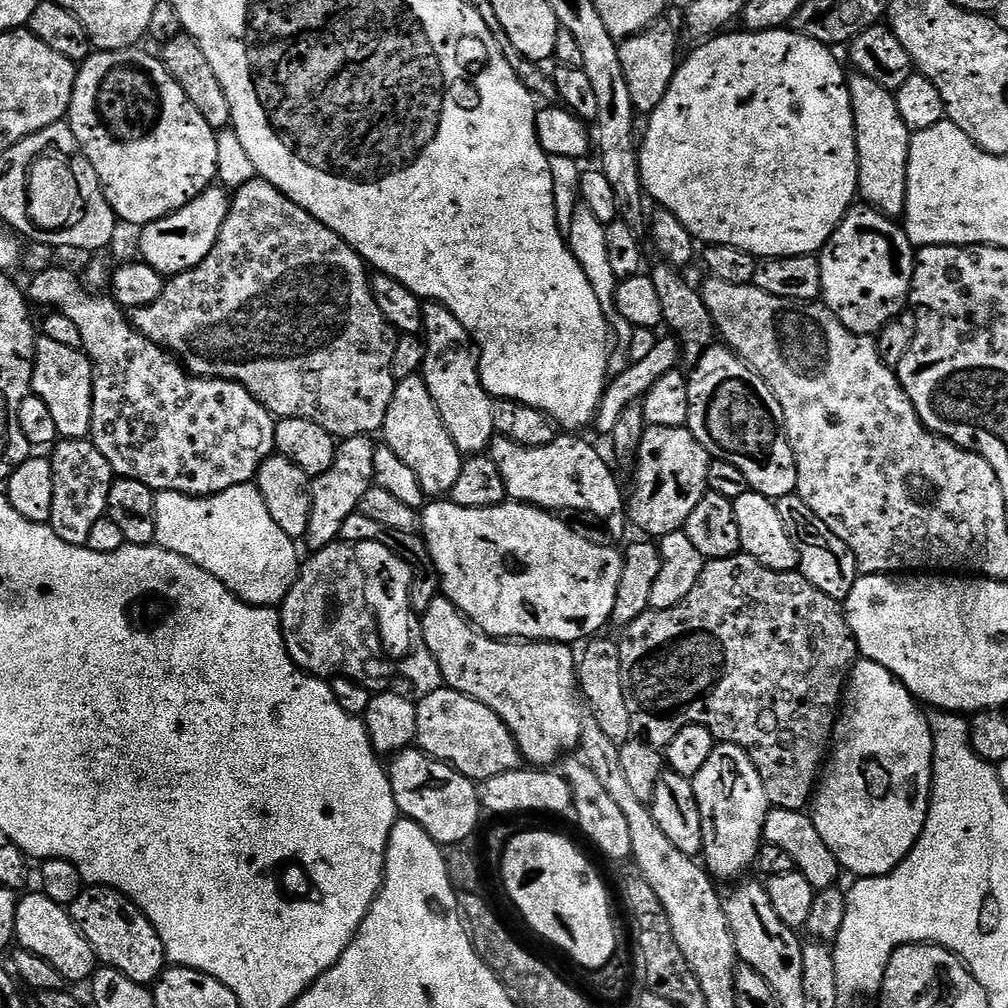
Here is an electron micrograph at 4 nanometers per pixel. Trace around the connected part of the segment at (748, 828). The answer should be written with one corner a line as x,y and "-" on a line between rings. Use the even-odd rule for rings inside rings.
717,743
716,749
706,758
706,766
691,777
692,789
698,802
698,814
702,818
702,863
717,881
735,881
753,863
757,863
764,838
764,823
770,811
762,778
750,762
747,752
736,744

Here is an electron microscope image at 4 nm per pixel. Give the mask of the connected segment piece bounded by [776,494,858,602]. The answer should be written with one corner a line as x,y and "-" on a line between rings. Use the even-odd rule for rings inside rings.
783,496
776,501
776,509
778,514
782,514
786,534
790,534
796,547
800,559
800,573
814,586
818,586
822,594
841,602
847,600
850,590
854,590
854,582
858,579
856,559
850,546
846,546
842,538
835,536
830,526
826,526
826,522
822,522
822,518
818,518
818,514
814,514
814,510
810,510
810,506
806,506
800,496

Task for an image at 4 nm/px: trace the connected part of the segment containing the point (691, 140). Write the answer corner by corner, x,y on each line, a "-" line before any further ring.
785,26
750,32
747,30
728,30
701,43
692,53
679,61
670,90
666,98
647,117
648,129
643,129
642,143
638,148
640,157
640,182
644,191
652,196
659,207
670,210
690,230
690,234
705,245
725,244
751,252
757,258
770,256
810,256
819,253
834,230
842,222
848,209
858,200
858,154
856,153
856,127
852,103
848,93
846,71
836,61
831,47
819,44
814,38
803,36
800,32

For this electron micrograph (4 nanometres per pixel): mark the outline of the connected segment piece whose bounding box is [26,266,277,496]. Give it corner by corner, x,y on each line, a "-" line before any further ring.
49,266
35,273
31,277
32,281
26,284
26,295
33,305
41,304
42,307
48,308
44,310
55,310
61,312
66,318
70,318
70,322
74,322
74,326
78,326
78,330
82,334
82,342
84,343
82,351
88,355
88,359
92,362
92,430
90,440
96,445
97,450
102,452
115,475
134,478
138,482
150,486
152,491
157,494
181,492
183,496
217,496
218,493
230,490
239,484
253,483
260,463
276,452
277,421
268,408
262,402
258,402
258,398
254,398
254,394
250,394
250,390
246,390
246,386
242,386
236,380
222,380
215,376
193,376
183,363
177,362
165,349
159,348
154,342
147,340
141,332
137,332
132,326
131,319
126,315
125,309
121,308
111,295
93,294
86,290
81,281
81,285
76,281
76,276
70,269
56,267

